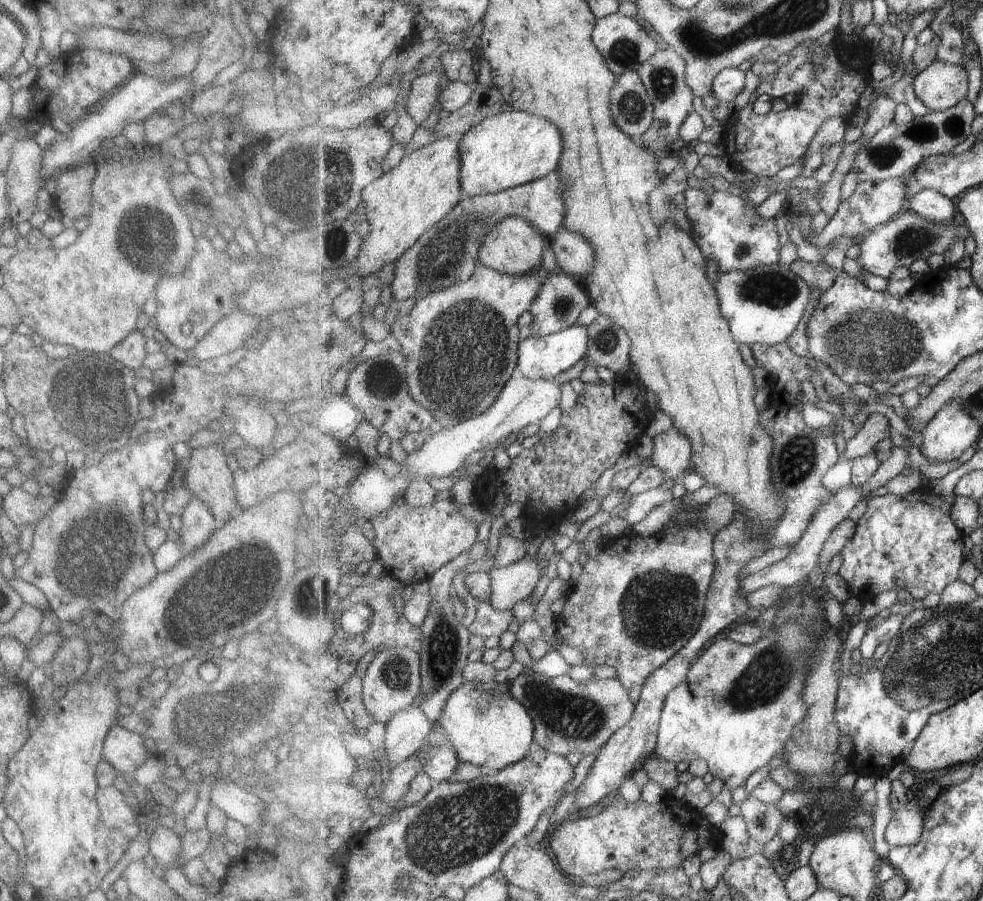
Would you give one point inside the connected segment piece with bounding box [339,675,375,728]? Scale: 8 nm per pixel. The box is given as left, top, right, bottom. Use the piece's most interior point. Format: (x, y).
(351, 697)

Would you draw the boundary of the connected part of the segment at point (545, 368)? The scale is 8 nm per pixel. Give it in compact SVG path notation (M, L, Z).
M573 325L571 328L544 337L528 336L520 342L518 368L523 376L530 379L547 379L549 381L557 374L575 366L579 360L586 359L588 344L588 327L582 325Z

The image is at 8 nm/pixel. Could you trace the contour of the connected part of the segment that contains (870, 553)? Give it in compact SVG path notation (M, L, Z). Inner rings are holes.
M921 489L905 496L889 492L883 497L871 497L868 511L858 520L855 536L841 551L843 563L839 574L848 582L852 596L864 603L885 591L905 588L915 600L925 600L931 592L940 595L952 582L959 581L965 554L961 541L964 536L950 513L955 499L955 494L942 497L931 489L930 492Z

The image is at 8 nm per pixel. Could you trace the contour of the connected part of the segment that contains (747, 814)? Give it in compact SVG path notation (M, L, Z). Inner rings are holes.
M748 796L740 807L740 815L747 821L749 834L762 845L777 836L777 830L787 817L774 804L761 802L753 796Z

